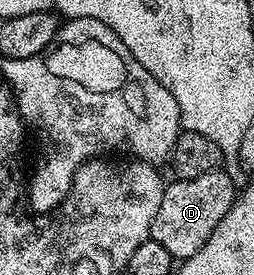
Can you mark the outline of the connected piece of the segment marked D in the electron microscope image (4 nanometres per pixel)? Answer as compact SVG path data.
M222 168L209 171L205 175L197 175L197 179L188 181L172 180L164 188L161 195L161 207L157 207L157 215L153 215L153 227L150 240L161 243L165 251L169 251L172 259L186 259L197 255L201 247L205 247L205 239L213 235L213 231L225 219L229 207L237 196L237 186L233 183L231 173Z

